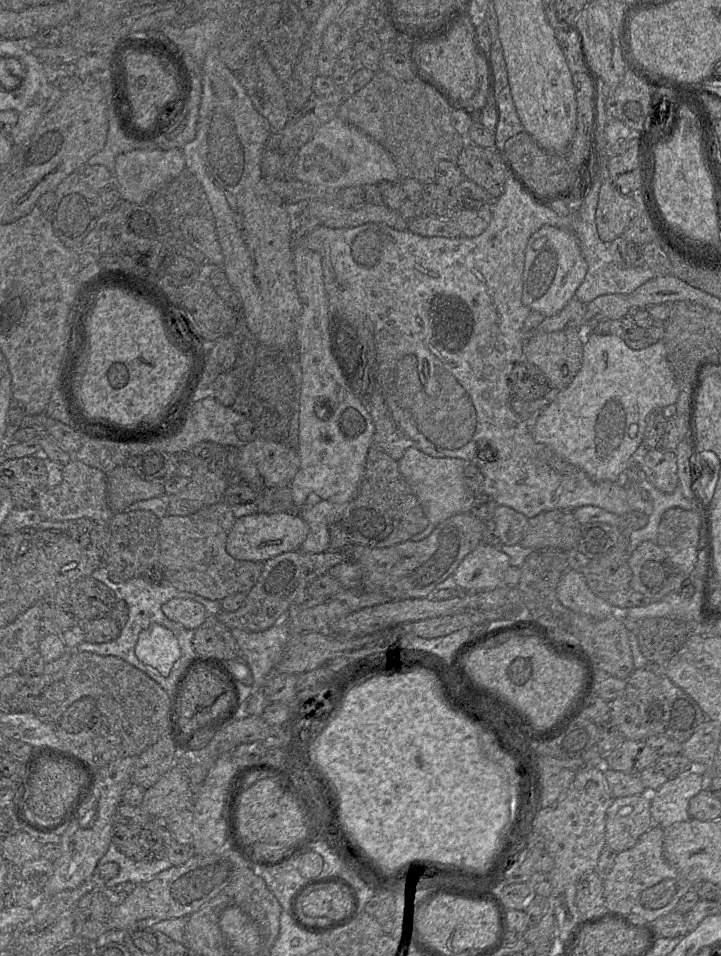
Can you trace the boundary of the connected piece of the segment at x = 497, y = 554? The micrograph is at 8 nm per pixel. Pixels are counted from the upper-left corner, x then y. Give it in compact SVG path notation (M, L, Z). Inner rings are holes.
M480 544L461 561L451 576L460 590L479 592L500 586L509 567L507 554L499 548Z

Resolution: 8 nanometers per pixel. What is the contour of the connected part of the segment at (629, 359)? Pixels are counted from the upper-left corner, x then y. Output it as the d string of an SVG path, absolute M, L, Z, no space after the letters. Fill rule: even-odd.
M584 333L579 371L567 386L553 392L531 433L536 442L548 446L558 456L583 470L592 480L615 481L628 467L630 457L642 443L648 414L654 409L675 404L679 393L680 385L668 362L662 340L634 350L620 336Z

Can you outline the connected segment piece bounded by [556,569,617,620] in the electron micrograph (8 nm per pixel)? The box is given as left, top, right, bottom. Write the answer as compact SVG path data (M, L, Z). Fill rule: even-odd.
M568 569L560 578L556 594L566 608L602 620L616 614L616 610L588 587L581 571Z

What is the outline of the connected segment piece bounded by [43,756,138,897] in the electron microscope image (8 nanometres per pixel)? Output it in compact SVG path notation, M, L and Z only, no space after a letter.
M138 756L117 759L99 769L95 769L95 783L91 795L79 809L75 819L67 825L60 836L60 857L53 862L53 875L43 890L43 897L52 896L66 889L73 889L94 876L99 860L107 852L112 842L114 815L122 803L126 788L132 784L135 760Z

